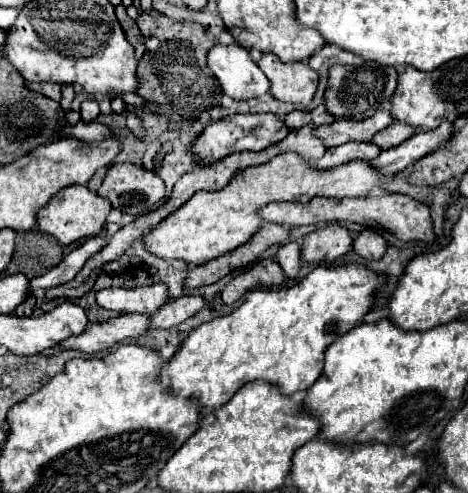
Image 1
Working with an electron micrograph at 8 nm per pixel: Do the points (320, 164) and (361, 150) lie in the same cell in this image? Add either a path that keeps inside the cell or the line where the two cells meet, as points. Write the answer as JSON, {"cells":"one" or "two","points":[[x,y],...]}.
{"cells":"one","points":[[340,157]]}

